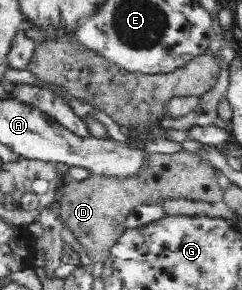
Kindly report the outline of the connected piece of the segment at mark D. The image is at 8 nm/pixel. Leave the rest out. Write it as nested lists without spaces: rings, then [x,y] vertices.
[[[176,152],[152,154],[149,166],[137,179],[90,176],[82,182],[68,179],[61,185],[58,217],[82,245],[94,262],[105,261],[112,247],[127,232],[127,217],[136,206],[160,204],[174,200],[216,203],[223,201],[224,191],[218,184],[213,166],[200,154]]]

